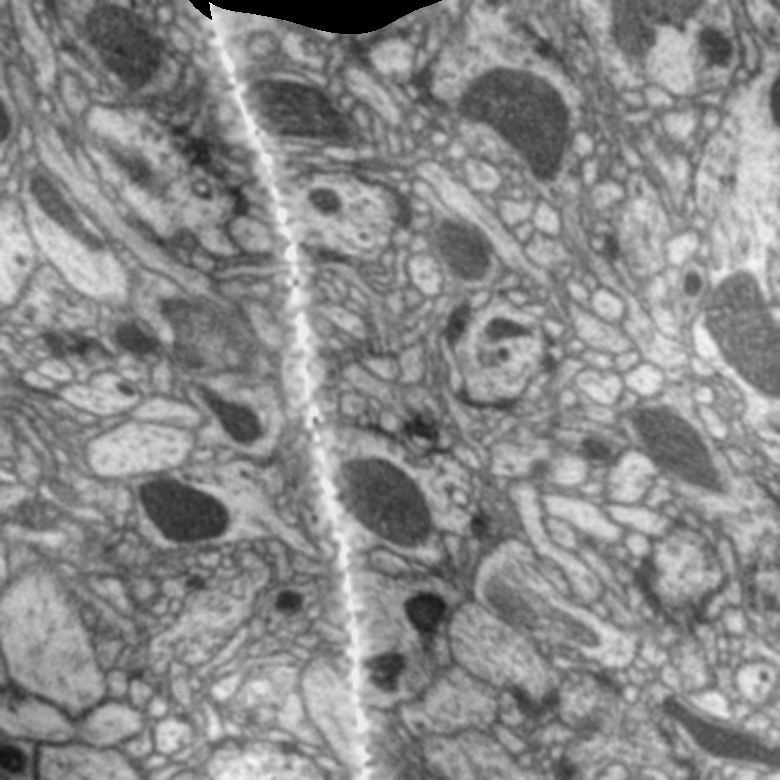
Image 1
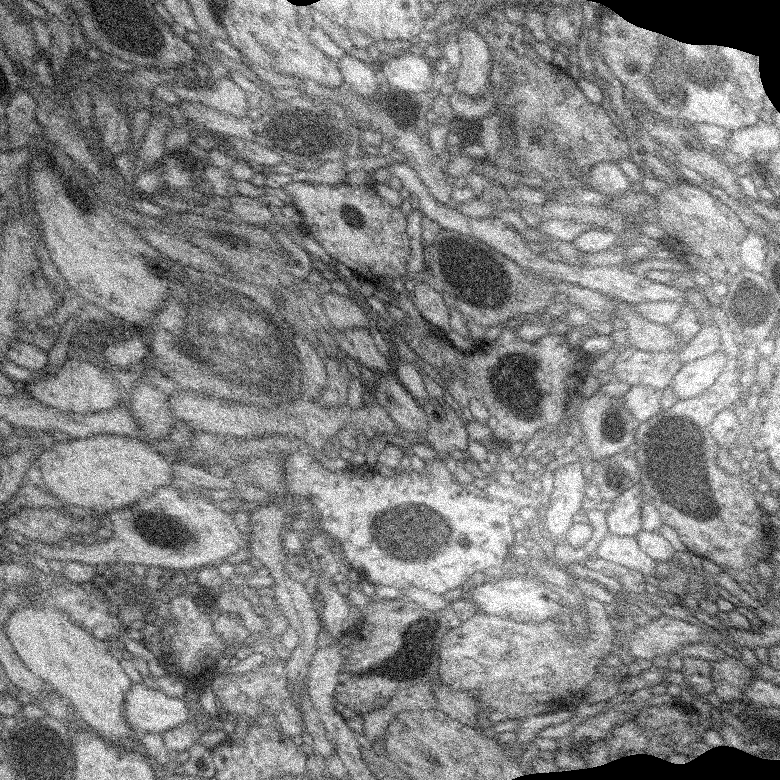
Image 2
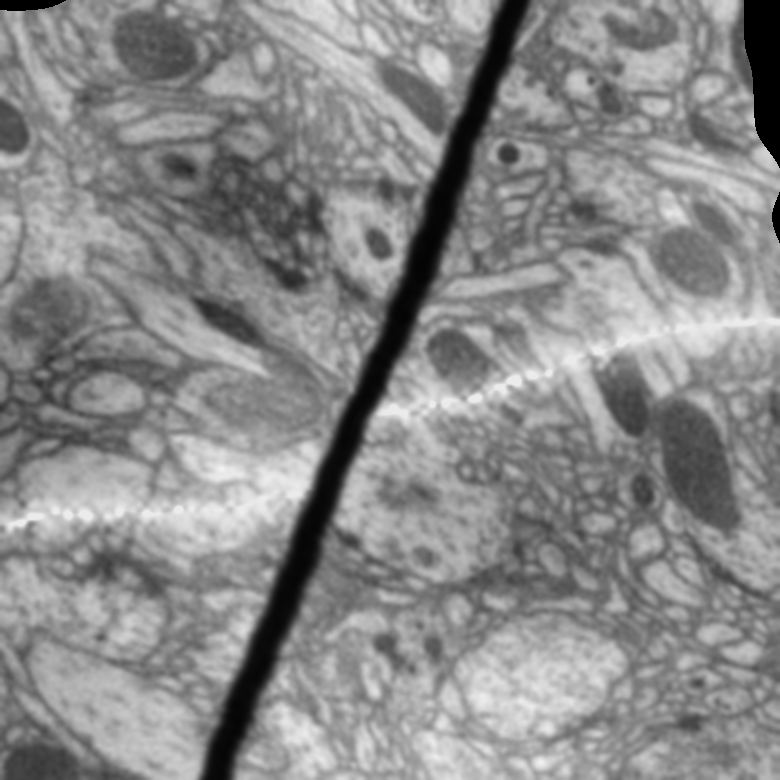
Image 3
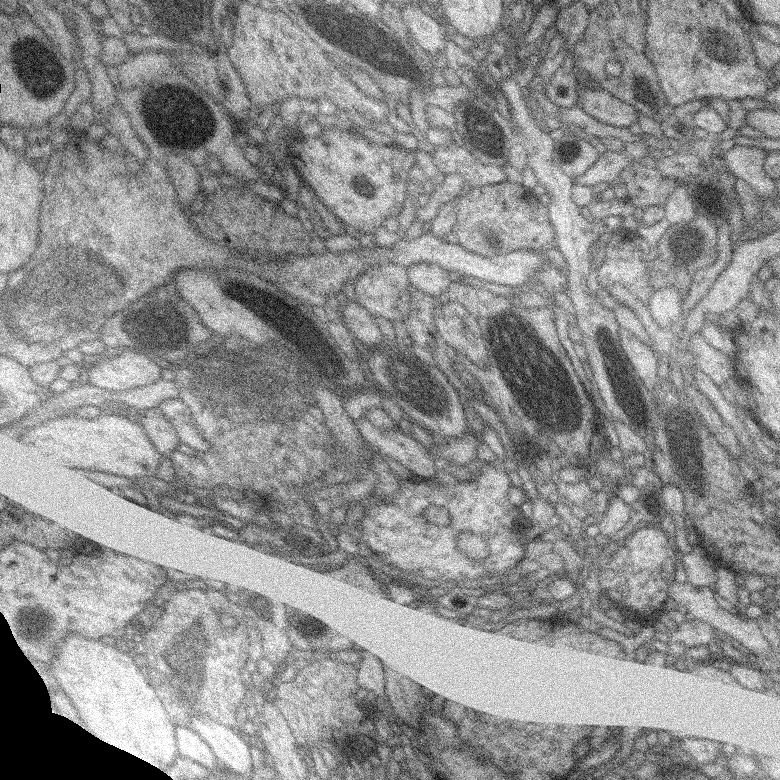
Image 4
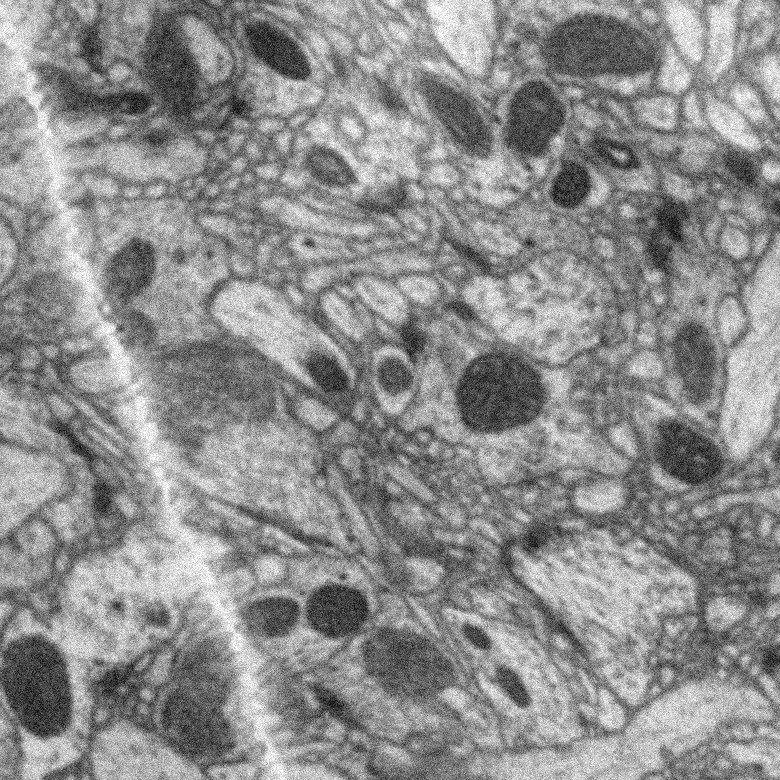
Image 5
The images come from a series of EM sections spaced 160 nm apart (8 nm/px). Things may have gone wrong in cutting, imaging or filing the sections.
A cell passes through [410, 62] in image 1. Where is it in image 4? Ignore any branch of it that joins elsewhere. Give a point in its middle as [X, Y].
[428, 32]

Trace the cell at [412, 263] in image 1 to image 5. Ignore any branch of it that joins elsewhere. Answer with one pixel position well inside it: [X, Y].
[423, 291]

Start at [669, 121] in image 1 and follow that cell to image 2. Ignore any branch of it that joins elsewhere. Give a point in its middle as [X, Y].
[764, 138]

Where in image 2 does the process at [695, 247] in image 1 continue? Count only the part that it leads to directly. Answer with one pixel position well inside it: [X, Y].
[752, 251]

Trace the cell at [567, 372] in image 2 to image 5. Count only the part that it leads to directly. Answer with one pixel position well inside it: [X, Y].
[481, 396]

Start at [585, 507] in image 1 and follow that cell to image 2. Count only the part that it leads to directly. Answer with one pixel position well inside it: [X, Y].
[624, 551]

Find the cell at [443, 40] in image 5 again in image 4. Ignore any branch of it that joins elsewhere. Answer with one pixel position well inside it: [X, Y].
[474, 0]

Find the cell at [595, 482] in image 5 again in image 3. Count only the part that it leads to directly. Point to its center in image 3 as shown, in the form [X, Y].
[594, 522]

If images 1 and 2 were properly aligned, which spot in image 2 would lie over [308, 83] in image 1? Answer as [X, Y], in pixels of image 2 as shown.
[330, 107]

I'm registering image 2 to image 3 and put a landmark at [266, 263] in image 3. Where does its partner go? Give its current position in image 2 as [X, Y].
[215, 215]

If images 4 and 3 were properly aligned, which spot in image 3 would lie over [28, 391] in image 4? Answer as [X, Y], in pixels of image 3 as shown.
[4, 417]

